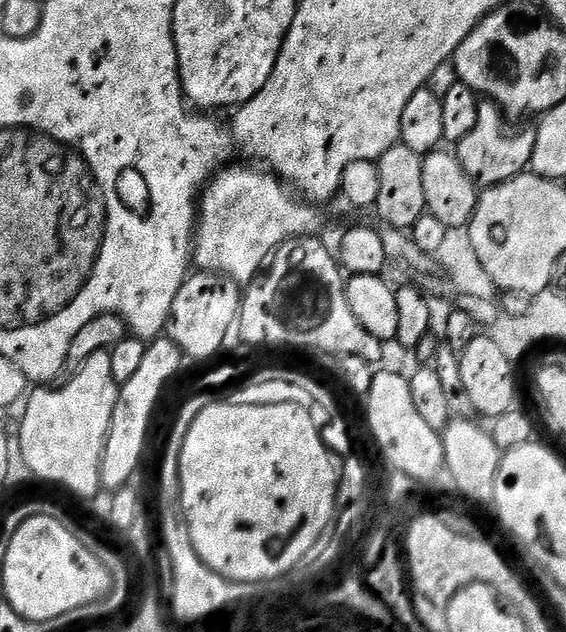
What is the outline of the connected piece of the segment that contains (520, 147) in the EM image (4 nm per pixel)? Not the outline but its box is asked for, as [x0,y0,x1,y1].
[455,103,534,187]

